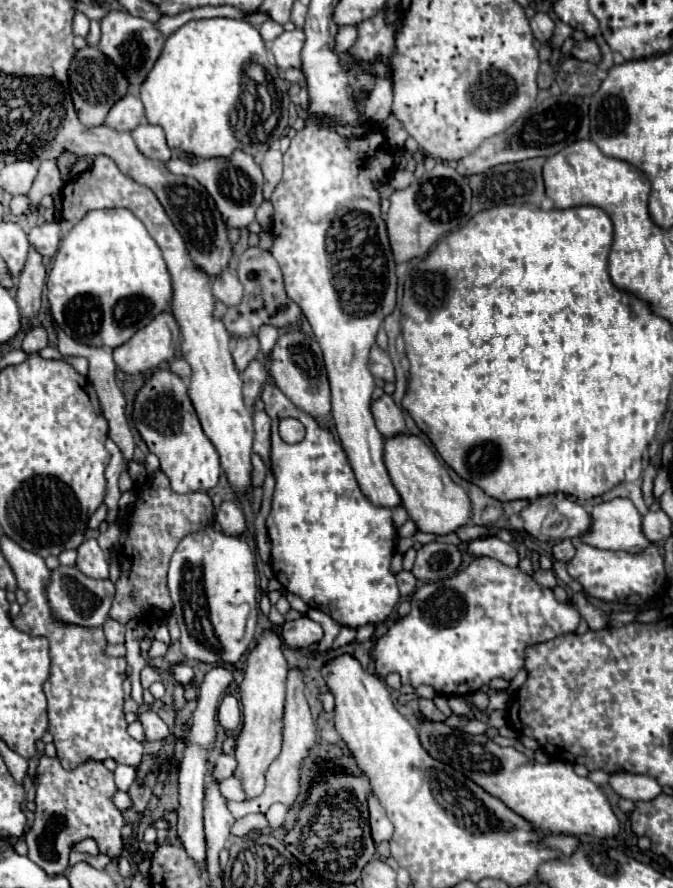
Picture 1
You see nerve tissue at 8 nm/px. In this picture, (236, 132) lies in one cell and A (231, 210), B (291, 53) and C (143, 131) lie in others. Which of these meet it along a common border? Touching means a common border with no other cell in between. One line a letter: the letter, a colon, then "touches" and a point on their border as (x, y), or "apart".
A: touches (225, 157)
B: touches (273, 60)
C: touches (164, 135)

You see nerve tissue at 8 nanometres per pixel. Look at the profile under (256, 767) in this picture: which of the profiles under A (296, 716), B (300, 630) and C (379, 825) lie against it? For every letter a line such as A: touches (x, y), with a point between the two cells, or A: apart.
A: touches (281, 743)
B: touches (280, 637)
C: apart

